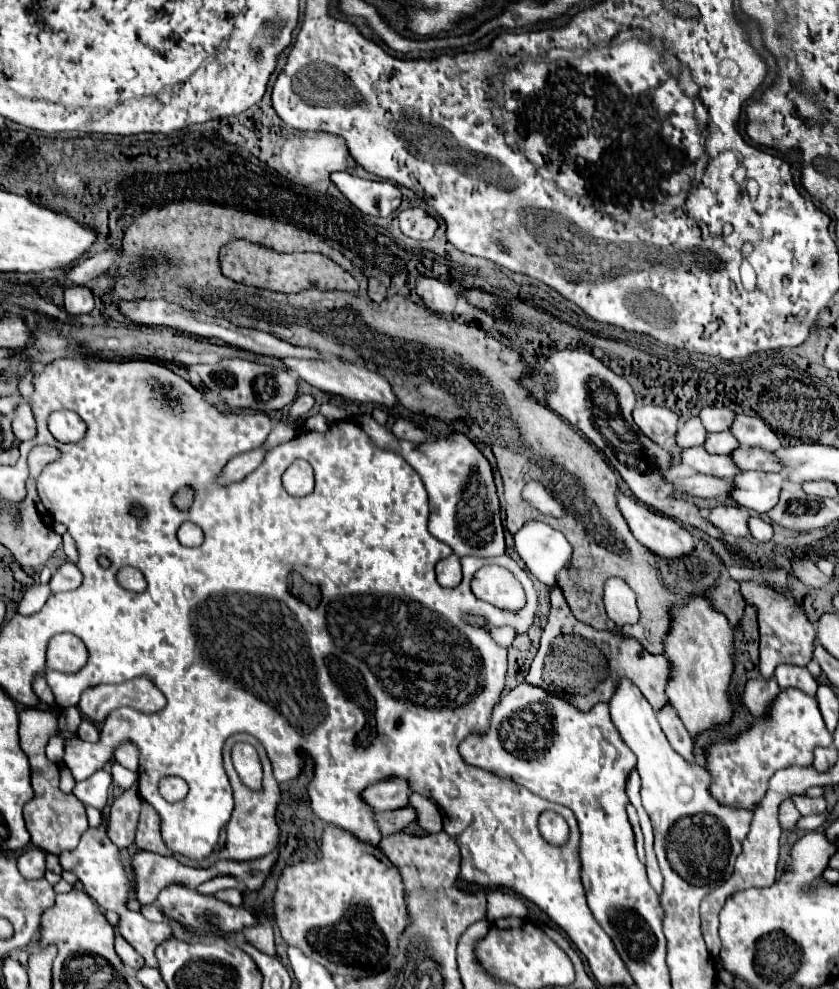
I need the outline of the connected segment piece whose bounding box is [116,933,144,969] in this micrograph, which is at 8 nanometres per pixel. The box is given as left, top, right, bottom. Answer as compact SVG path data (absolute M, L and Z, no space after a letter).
M120 933L116 935L116 953L124 961L124 965L128 965L132 969L144 967L144 959L134 951L134 947L128 941L124 941L124 937L120 937Z

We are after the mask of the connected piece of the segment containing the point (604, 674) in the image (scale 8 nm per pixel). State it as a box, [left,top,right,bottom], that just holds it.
[526,589,670,711]

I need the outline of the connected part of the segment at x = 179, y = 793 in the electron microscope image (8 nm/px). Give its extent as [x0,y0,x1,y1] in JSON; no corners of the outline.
[158,777,188,802]

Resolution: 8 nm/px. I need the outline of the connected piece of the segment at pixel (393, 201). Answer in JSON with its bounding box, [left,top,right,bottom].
[330,173,402,217]

